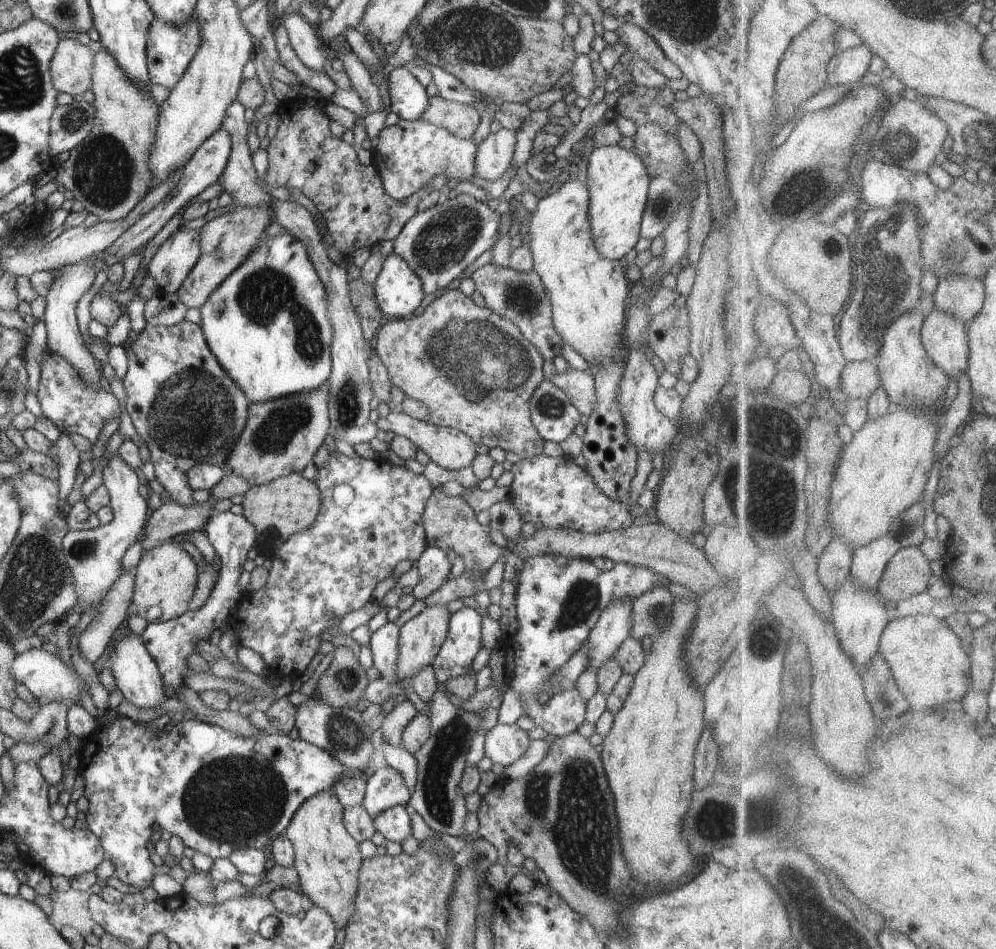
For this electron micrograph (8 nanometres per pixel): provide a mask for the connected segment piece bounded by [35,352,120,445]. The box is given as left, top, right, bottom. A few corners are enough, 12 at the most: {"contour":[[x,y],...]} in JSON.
{"contour":[[58,353],[41,360],[35,394],[61,434],[92,444],[120,414]]}

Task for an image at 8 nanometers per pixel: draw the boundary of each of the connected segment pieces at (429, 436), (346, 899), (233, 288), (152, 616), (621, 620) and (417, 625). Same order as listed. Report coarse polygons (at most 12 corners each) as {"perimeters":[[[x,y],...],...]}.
{"perimeters":[[[392,410],[382,430],[408,438],[448,470],[482,450],[461,430]],[[334,792],[284,830],[302,894],[349,923],[363,861]],[[261,240],[206,299],[251,403],[322,389],[327,294],[307,246]],[[164,541],[135,568],[132,602],[148,623],[182,616],[196,562]],[[614,599],[585,642],[598,670],[632,636],[634,599]],[[447,605],[399,628],[397,681],[430,666],[446,640]]]}

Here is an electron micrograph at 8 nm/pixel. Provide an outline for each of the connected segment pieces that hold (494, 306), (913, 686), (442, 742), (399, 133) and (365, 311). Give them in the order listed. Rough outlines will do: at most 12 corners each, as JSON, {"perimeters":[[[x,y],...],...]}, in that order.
{"perimeters":[[[488,263],[471,274],[486,306],[544,360],[563,338],[534,270]],[[896,618],[880,652],[918,710],[964,700],[973,659],[947,619]],[[429,698],[412,804],[432,830],[464,838],[461,789],[484,720]],[[420,119],[385,126],[371,154],[401,201],[438,174],[477,176],[479,144]],[[349,280],[351,301],[364,336],[373,343],[386,320],[372,286]]]}

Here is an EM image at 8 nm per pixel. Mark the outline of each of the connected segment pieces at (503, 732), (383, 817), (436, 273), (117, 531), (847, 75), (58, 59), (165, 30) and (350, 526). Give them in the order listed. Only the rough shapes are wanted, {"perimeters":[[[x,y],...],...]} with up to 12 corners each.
{"perimeters":[[[517,723],[485,734],[485,756],[500,766],[516,762],[530,746]],[[396,805],[374,818],[375,829],[402,844],[412,836],[406,807]],[[460,193],[394,239],[425,294],[497,242],[494,204]],[[103,469],[113,519],[63,538],[83,612],[101,603],[150,509],[136,469]],[[868,44],[838,53],[829,66],[829,86],[856,84],[875,52]],[[61,38],[49,66],[54,88],[91,90],[94,55]],[[194,15],[155,18],[147,34],[152,84],[172,90],[200,43]],[[383,457],[316,467],[309,529],[227,618],[294,680],[321,632],[427,547],[434,488]]]}

